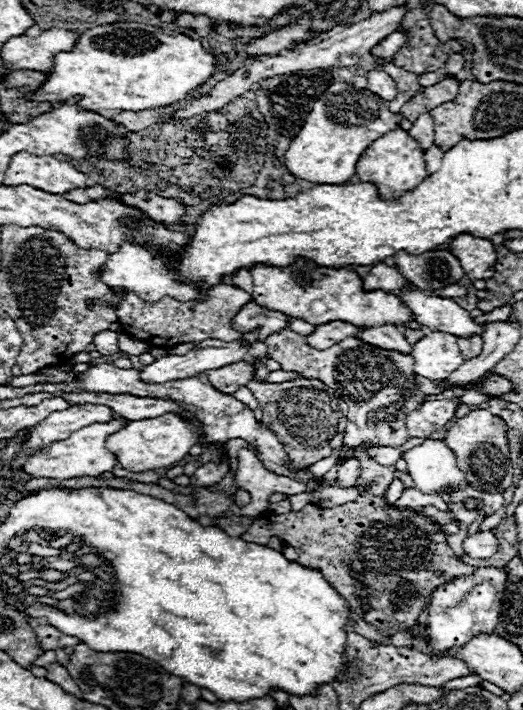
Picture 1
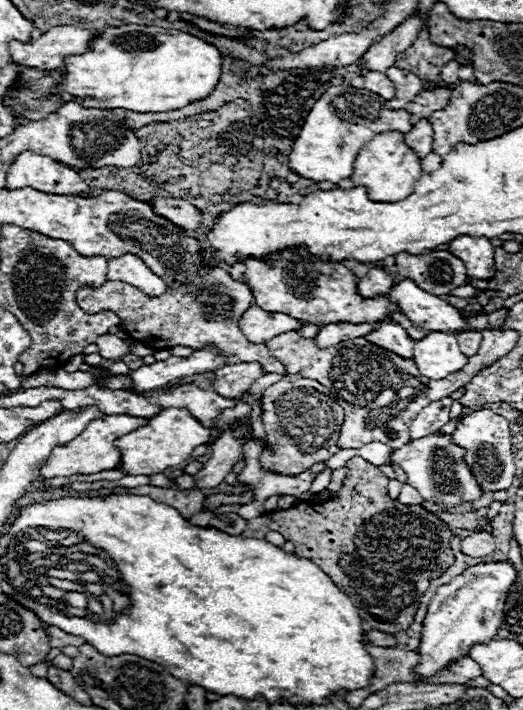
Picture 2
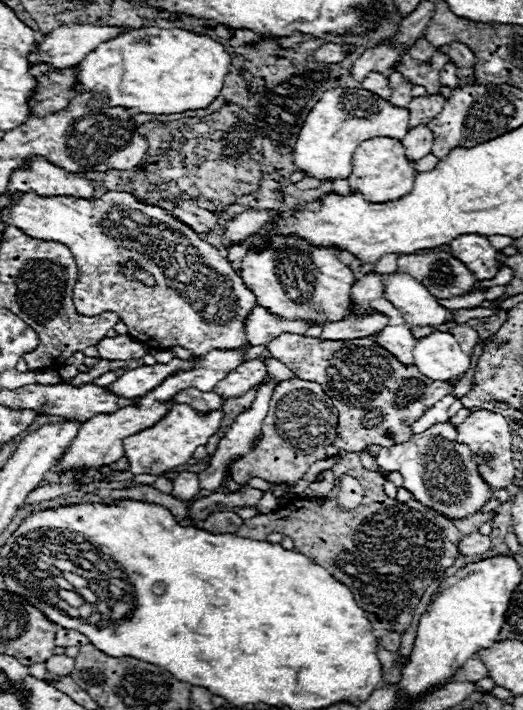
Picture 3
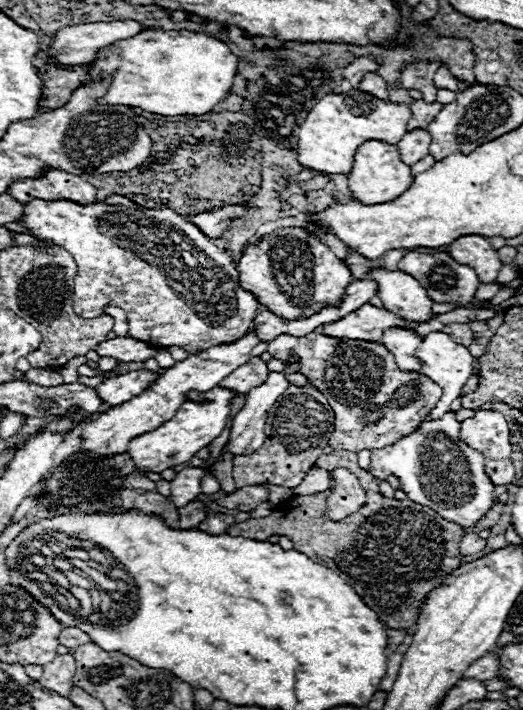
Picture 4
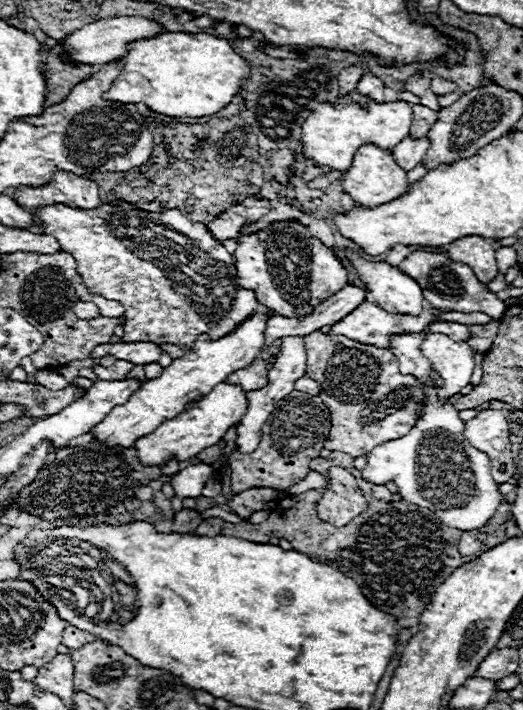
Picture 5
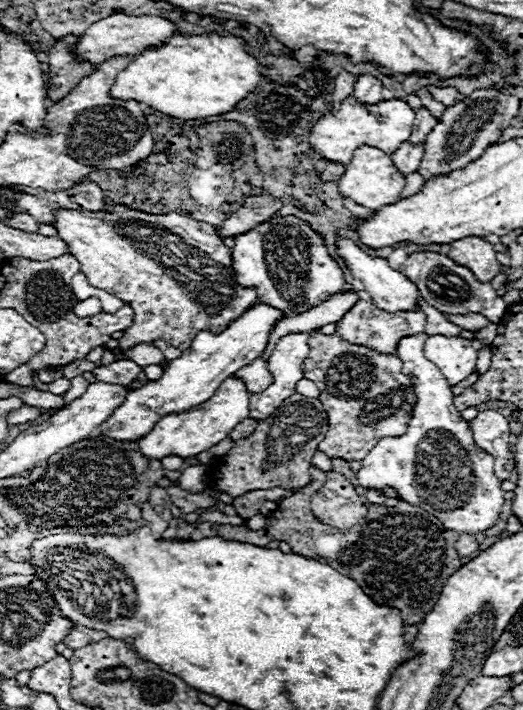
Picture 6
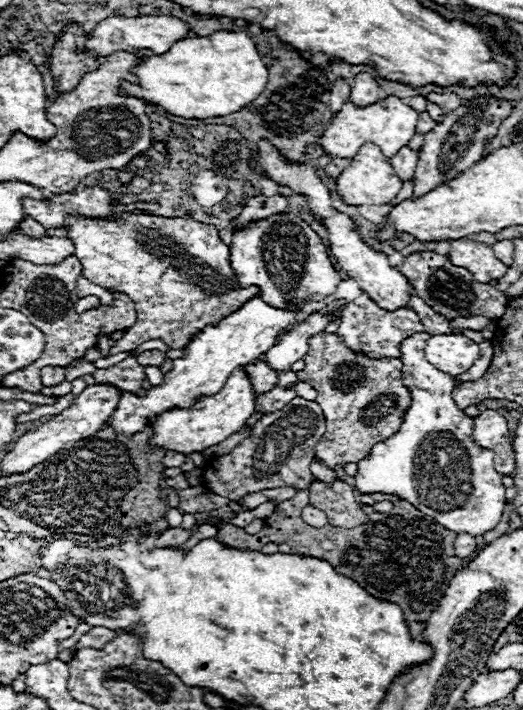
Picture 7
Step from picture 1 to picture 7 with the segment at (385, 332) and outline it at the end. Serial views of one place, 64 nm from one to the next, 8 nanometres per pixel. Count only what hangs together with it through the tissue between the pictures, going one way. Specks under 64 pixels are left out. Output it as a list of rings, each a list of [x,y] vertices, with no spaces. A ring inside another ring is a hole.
[[[420,332],[402,340],[402,374],[404,386],[412,394],[412,406],[404,414],[400,432],[378,442],[370,454],[358,462],[358,472],[354,476],[356,490],[362,494],[396,494],[424,514],[436,518],[444,528],[480,536],[496,528],[502,518],[506,504],[502,476],[494,470],[494,452],[476,446],[472,440],[474,418],[468,418],[452,400],[456,380],[442,374],[426,360],[424,346],[428,338],[430,334]]]

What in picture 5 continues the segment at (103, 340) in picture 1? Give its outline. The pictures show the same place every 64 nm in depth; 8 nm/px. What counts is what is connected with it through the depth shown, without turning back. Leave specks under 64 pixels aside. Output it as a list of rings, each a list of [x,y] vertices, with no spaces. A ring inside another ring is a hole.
[[[108,342],[102,346],[96,346],[91,358],[102,358],[102,356],[114,356],[116,360],[126,360],[132,364],[148,364],[158,362],[160,348],[152,342]]]

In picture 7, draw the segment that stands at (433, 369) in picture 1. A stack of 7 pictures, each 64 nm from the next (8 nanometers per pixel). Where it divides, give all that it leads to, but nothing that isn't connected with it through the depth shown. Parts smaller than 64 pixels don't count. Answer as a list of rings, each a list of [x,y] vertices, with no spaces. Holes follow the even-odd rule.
[[[438,334],[426,342],[426,358],[438,370],[452,374],[452,378],[464,374],[478,360],[480,350],[470,338],[462,334]]]

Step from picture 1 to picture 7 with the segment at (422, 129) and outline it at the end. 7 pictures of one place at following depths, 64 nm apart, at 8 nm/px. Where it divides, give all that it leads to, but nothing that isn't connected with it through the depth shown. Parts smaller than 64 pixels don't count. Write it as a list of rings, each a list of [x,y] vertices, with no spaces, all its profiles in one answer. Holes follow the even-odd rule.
[[[406,146],[406,148],[398,150],[398,154],[394,154],[394,158],[390,158],[390,162],[392,162],[394,172],[406,182],[414,176],[414,170],[416,170],[416,164],[418,164],[418,152],[410,150]]]

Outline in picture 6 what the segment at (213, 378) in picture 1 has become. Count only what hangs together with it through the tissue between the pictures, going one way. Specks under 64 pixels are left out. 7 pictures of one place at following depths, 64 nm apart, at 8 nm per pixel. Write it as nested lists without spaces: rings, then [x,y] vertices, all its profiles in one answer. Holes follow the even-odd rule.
[[[256,358],[250,366],[244,366],[238,374],[234,374],[236,378],[242,378],[242,382],[246,382],[246,388],[250,392],[260,392],[266,390],[272,384],[272,374],[268,372],[268,364],[262,358]]]

